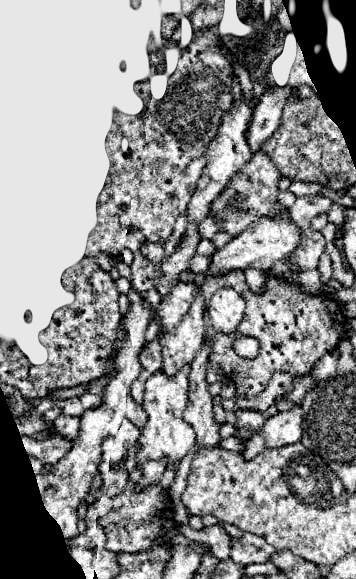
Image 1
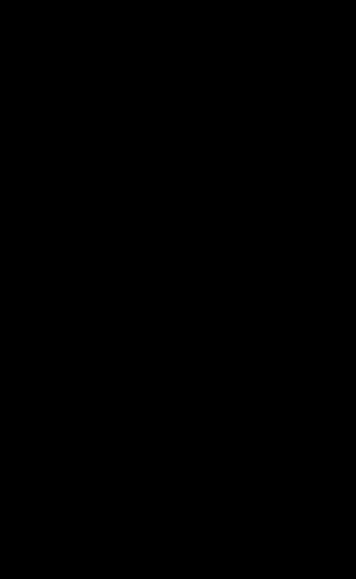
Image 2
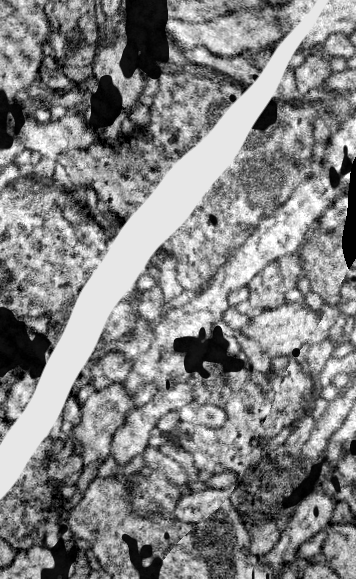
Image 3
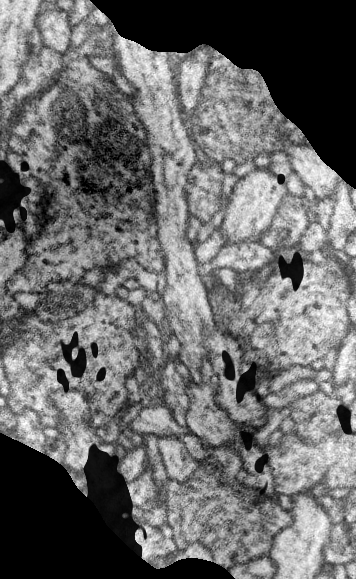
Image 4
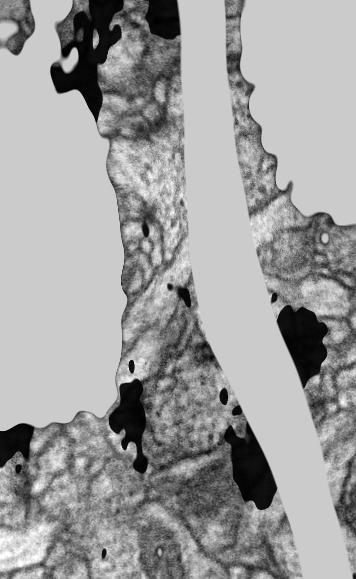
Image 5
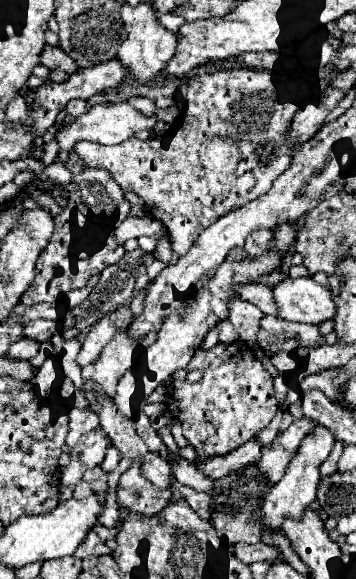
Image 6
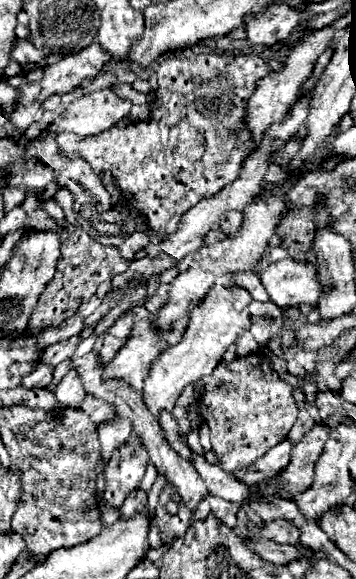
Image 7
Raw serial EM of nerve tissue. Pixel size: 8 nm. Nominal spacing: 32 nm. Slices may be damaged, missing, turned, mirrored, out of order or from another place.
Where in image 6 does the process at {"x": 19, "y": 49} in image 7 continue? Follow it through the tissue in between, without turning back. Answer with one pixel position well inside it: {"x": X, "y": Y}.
{"x": 54, "y": 58}

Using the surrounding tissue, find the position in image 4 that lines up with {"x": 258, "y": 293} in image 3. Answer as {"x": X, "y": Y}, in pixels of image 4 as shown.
{"x": 202, "y": 211}

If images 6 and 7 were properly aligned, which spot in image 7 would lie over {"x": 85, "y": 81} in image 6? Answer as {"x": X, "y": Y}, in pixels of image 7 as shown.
{"x": 61, "y": 73}

